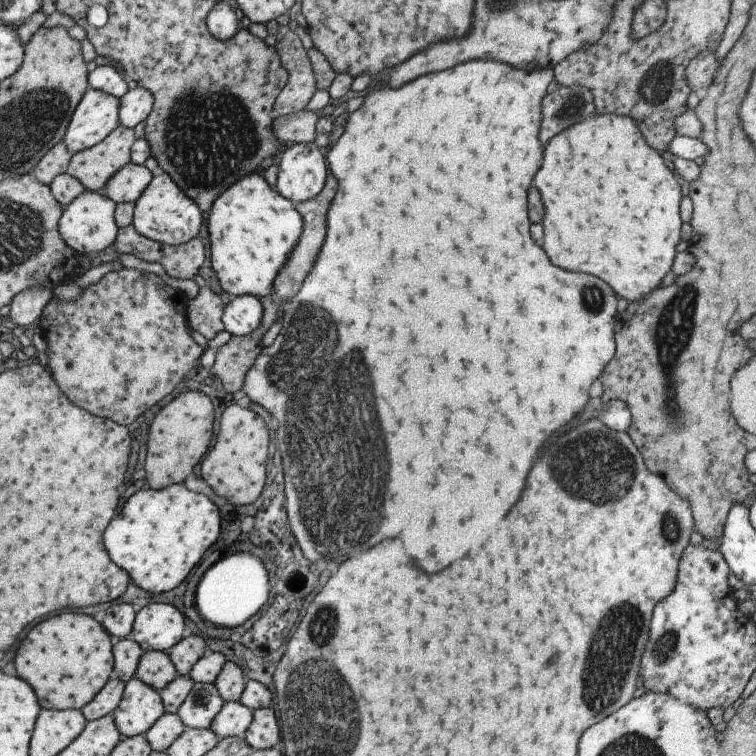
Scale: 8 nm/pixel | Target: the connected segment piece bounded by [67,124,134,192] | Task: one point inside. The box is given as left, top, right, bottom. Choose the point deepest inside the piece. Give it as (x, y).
(92, 167)

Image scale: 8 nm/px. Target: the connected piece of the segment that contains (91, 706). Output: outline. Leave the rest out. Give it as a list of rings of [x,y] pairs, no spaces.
[[[113,676],[103,685],[103,688],[84,704],[80,711],[86,721],[92,721],[102,716],[112,714],[115,707],[119,704],[124,689],[124,682]]]

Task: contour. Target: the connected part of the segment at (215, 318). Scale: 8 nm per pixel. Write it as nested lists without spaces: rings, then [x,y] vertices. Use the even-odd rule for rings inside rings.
[[[199,287],[197,295],[187,302],[186,319],[188,326],[197,330],[206,340],[211,340],[224,330],[221,302],[216,292],[207,287]]]

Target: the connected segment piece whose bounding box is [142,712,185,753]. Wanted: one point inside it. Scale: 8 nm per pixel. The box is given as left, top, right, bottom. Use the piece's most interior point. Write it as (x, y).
(167, 727)

